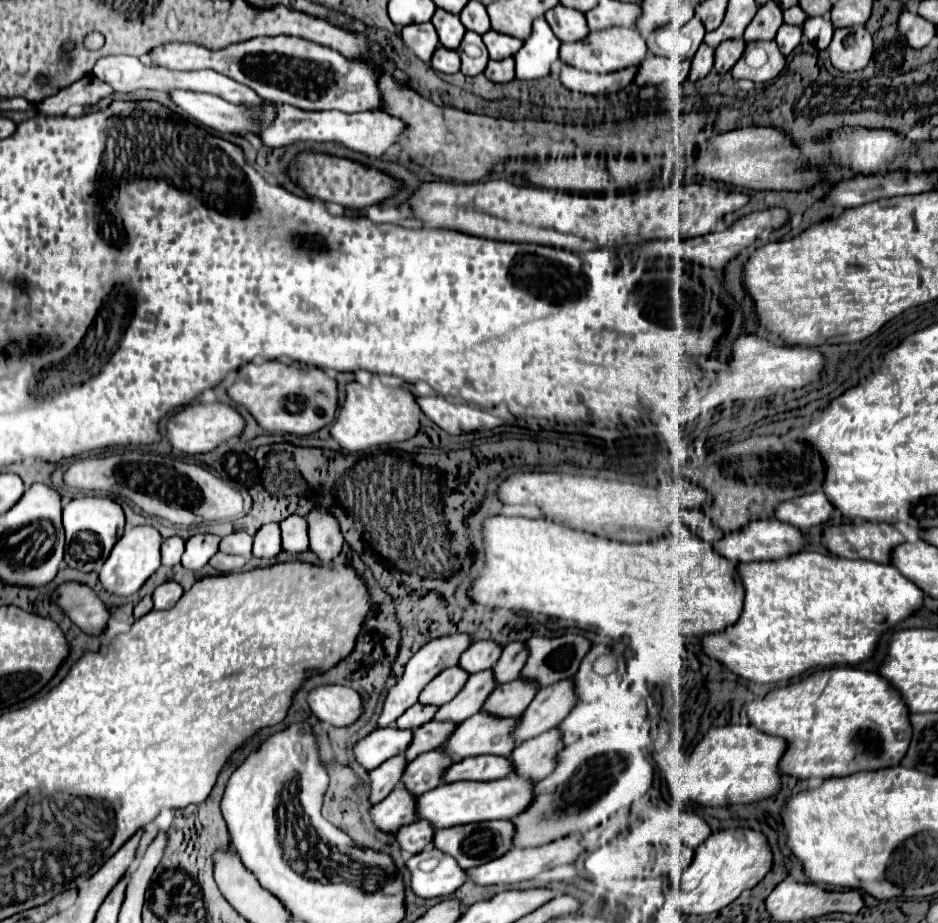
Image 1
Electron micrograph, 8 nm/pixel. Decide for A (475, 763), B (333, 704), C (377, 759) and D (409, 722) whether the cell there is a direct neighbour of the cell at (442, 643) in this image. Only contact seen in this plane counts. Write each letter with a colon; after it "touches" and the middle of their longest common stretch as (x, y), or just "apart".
A: apart
B: apart
C: touches (386, 726)
D: touches (404, 710)

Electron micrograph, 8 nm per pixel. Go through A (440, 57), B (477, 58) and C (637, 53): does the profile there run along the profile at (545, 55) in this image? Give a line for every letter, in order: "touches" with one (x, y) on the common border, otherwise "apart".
A: apart
B: apart
C: touches (558, 52)

